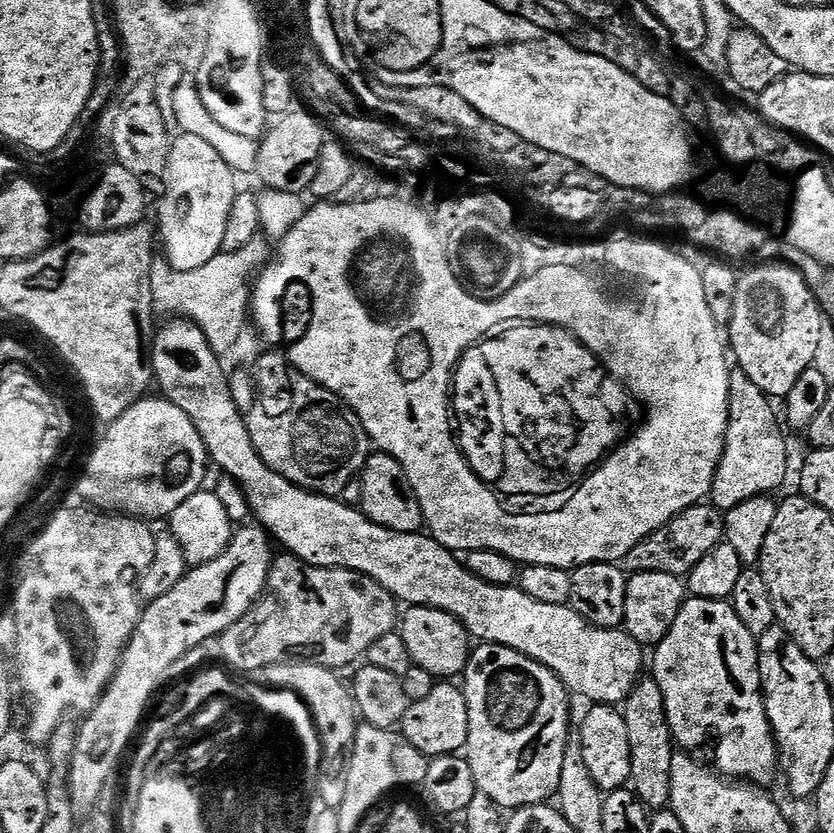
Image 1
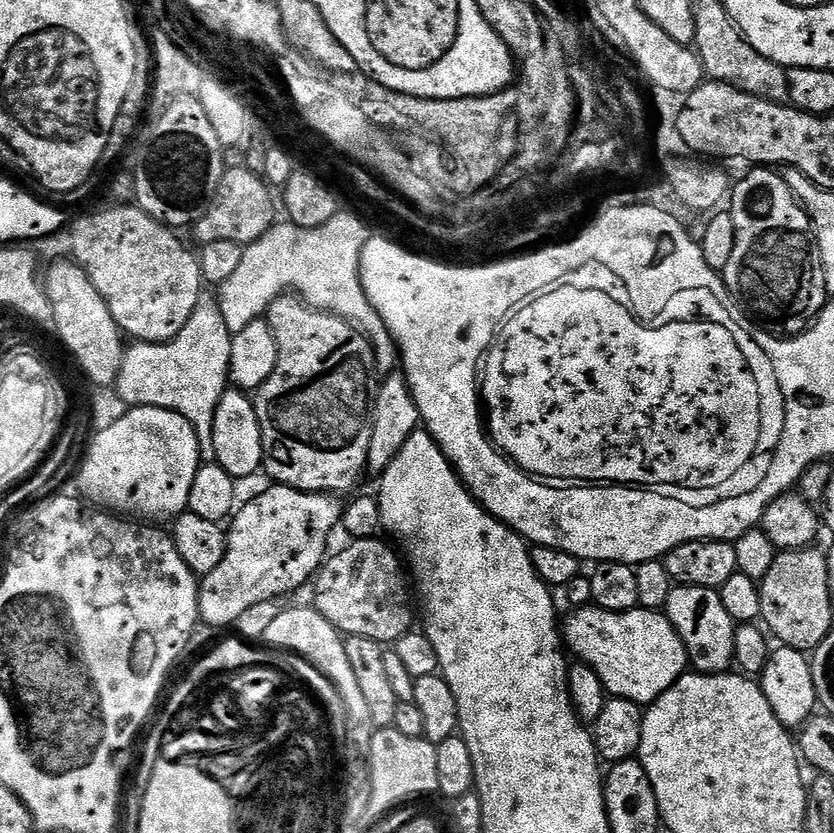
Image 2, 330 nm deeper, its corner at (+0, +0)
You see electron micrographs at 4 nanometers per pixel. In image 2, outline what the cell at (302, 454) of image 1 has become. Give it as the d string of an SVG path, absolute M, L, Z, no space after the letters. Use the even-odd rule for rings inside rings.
M285 294L277 298L270 307L268 307L268 311L266 313L266 319L268 325L270 326L270 330L274 334L274 342L278 342L278 366L274 366L274 374L270 374L270 378L266 378L266 382L261 388L256 389L254 393L254 403L256 405L256 413L258 414L258 422L260 423L260 429L262 430L262 450L264 451L264 466L263 471L265 473L269 472L270 475L273 476L273 481L276 484L284 484L287 488L297 488L300 492L322 492L325 494L345 494L344 492L348 492L352 487L355 486L356 483L360 480L360 475L365 475L367 466L368 466L368 451L370 450L370 434L372 433L372 402L373 397L370 395L370 388L368 392L368 371L373 371L374 368L374 357L372 355L372 348L368 343L368 339L364 337L364 335L355 328L352 327L351 324L347 324L345 320L342 318L338 318L332 312L320 312L317 308L312 308L309 304L305 304L303 300L297 298L292 294Z

